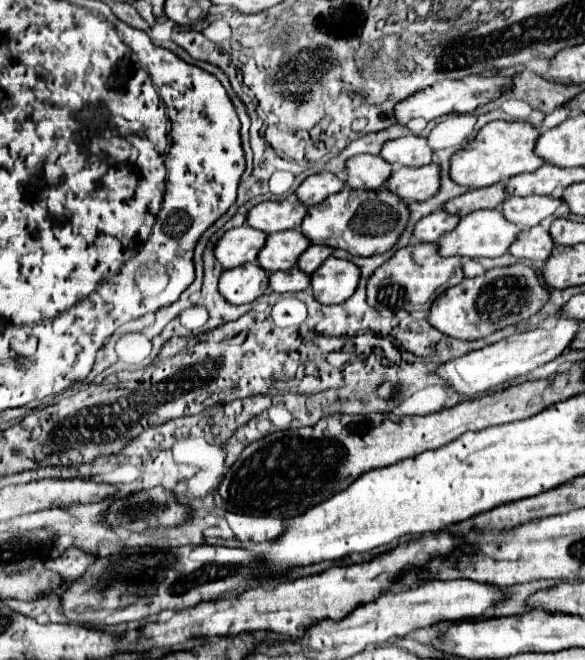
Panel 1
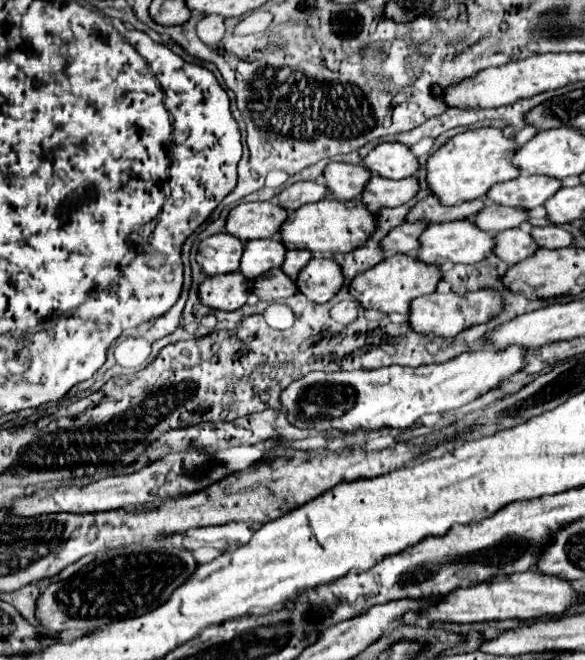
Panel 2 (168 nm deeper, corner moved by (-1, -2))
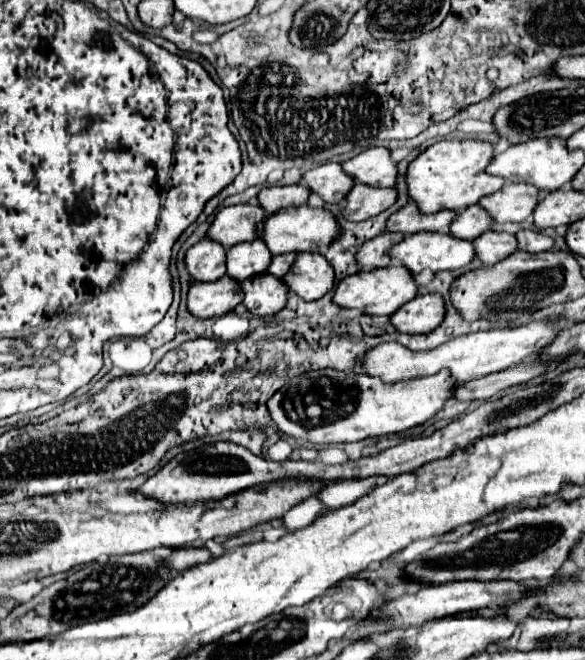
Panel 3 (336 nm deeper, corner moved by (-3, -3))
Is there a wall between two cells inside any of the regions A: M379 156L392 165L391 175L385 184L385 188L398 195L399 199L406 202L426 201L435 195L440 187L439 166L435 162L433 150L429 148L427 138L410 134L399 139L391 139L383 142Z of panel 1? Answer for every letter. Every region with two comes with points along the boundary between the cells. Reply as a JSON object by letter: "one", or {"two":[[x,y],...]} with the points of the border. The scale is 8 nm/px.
{"A":{"two":[[434,161],[420,166],[399,164],[392,166]]}}

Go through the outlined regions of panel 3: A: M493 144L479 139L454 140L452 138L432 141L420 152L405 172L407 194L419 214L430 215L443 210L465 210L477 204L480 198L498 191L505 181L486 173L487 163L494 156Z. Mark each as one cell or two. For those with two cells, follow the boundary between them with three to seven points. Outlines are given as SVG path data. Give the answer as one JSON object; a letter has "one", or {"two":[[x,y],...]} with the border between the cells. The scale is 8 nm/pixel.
{"A":"one"}

